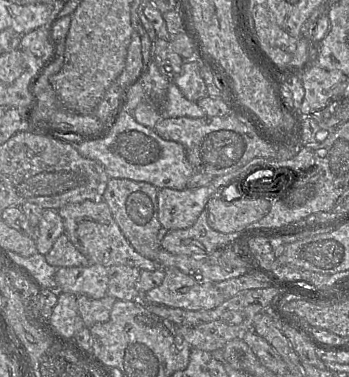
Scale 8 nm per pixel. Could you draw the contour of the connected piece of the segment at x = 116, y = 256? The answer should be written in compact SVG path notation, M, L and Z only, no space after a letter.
M85 200L63 206L57 212L63 220L64 234L90 264L101 264L105 267L127 265L147 271L155 271L158 268L156 261L144 257L131 246L113 219L105 201Z

